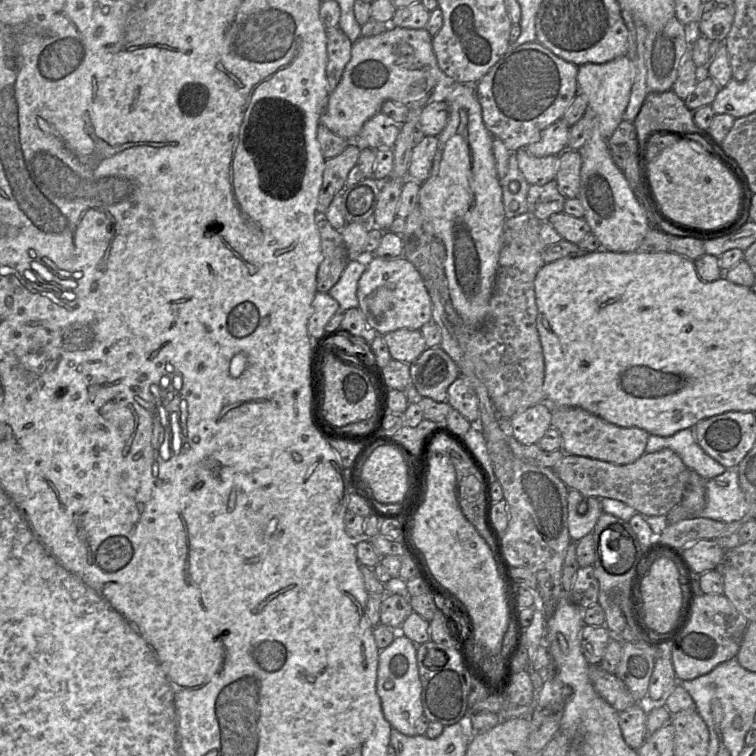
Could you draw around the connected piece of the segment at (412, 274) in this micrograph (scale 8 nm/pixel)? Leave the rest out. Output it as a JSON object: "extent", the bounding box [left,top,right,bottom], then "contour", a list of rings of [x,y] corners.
{"extent":[358,256,432,335],"contour":[[[366,256],[367,268],[358,281],[358,308],[378,335],[401,328],[421,330],[432,320],[432,302],[425,280],[405,257],[384,259]]]}

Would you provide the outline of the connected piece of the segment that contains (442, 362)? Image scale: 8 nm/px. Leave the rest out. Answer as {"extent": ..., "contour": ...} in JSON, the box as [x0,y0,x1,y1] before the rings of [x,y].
{"extent":[410,346,460,402],"contour":[[[438,346],[427,348],[410,364],[410,375],[422,397],[448,402],[448,389],[460,372],[452,358]]]}

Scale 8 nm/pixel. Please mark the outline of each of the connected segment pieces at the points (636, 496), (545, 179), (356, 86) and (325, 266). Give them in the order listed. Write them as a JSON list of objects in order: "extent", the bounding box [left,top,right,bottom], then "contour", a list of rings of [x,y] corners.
[{"extent":[552,448,690,516],"contour":[[[669,448],[644,453],[630,464],[613,464],[589,457],[565,454],[552,469],[570,489],[576,489],[584,497],[619,500],[643,516],[665,516],[678,506],[683,499],[690,471],[681,458]]]},{"extent":[516,148,558,185],"contour":[[[525,148],[516,152],[518,166],[530,185],[544,185],[556,178],[558,156],[537,157]]]},{"extent":[321,25,449,140],"contour":[[[392,25],[381,34],[360,36],[352,43],[351,58],[340,82],[329,94],[321,123],[344,139],[356,140],[365,122],[381,111],[385,101],[407,105],[425,96],[436,99],[449,79],[438,65],[432,40],[426,29],[406,29]]]},{"extent":[317,212,349,293],"contour":[[[317,212],[321,240],[321,262],[317,271],[317,291],[328,293],[337,283],[349,259],[341,233],[333,228],[325,215]]]}]

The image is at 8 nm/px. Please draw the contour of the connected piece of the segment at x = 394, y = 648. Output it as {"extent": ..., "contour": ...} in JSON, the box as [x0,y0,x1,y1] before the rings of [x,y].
{"extent":[376,632,424,737],"contour":[[[399,632],[393,642],[379,652],[376,688],[384,717],[392,729],[396,729],[409,737],[416,736],[416,722],[424,715],[421,700],[422,685],[417,662],[417,645]]]}

